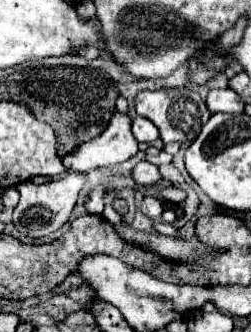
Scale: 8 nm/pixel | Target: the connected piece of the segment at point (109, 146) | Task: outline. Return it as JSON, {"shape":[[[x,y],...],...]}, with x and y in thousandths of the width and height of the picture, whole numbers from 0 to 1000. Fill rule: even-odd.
{"shape":[[[454,337],[430,386],[359,428],[319,434],[247,476],[263,518],[359,518],[406,500],[462,500],[550,458],[550,428],[518,398],[518,343]]]}

